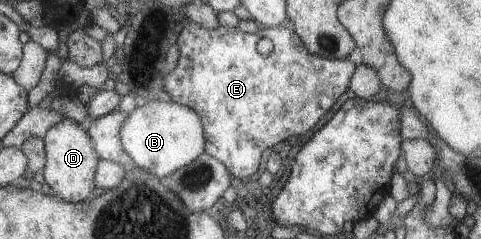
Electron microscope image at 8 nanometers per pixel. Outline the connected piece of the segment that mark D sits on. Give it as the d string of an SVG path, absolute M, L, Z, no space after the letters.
M63 117L42 139L45 152L42 172L44 182L53 190L53 194L60 196L65 202L76 203L85 200L93 188L93 174L100 159L88 132L84 132L75 121Z

